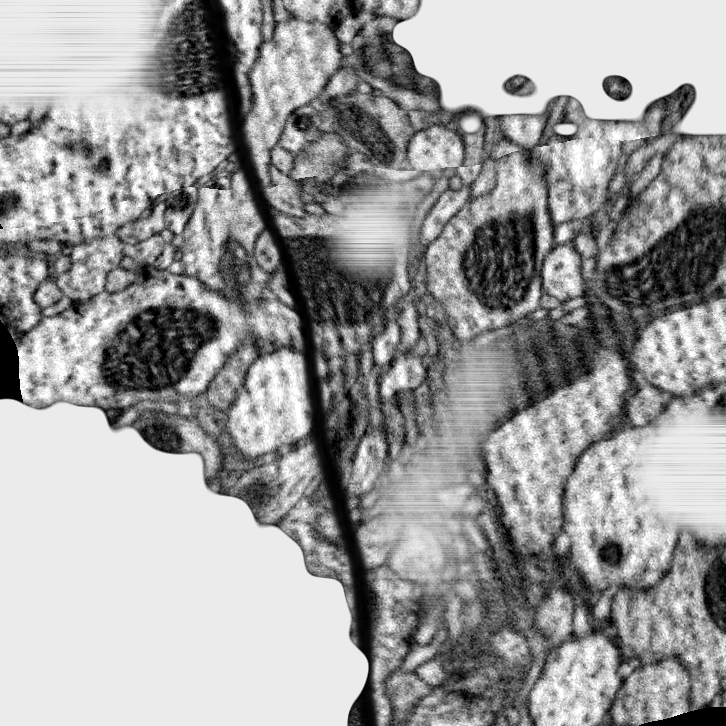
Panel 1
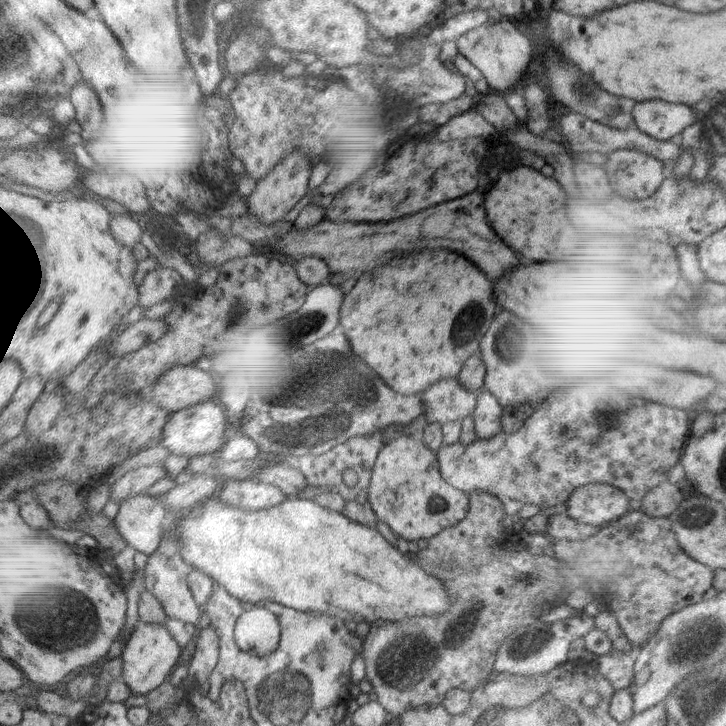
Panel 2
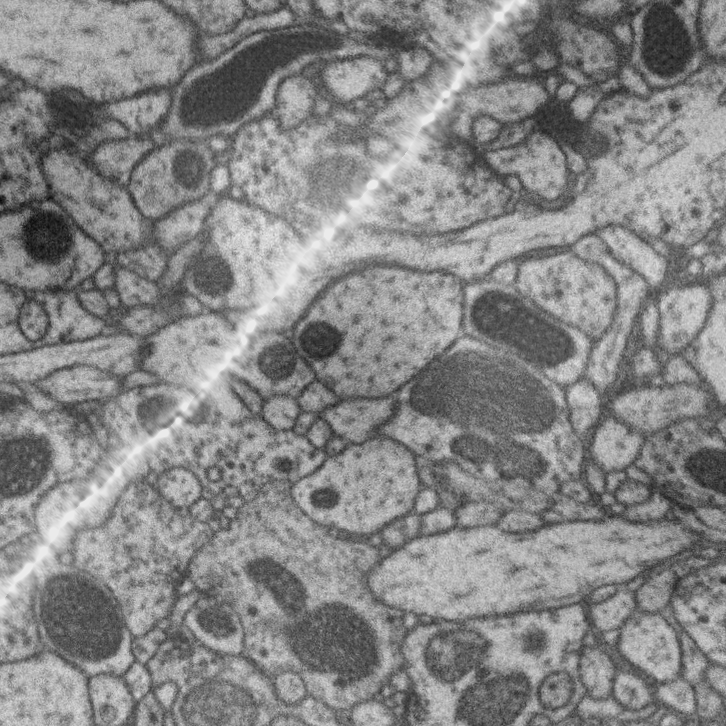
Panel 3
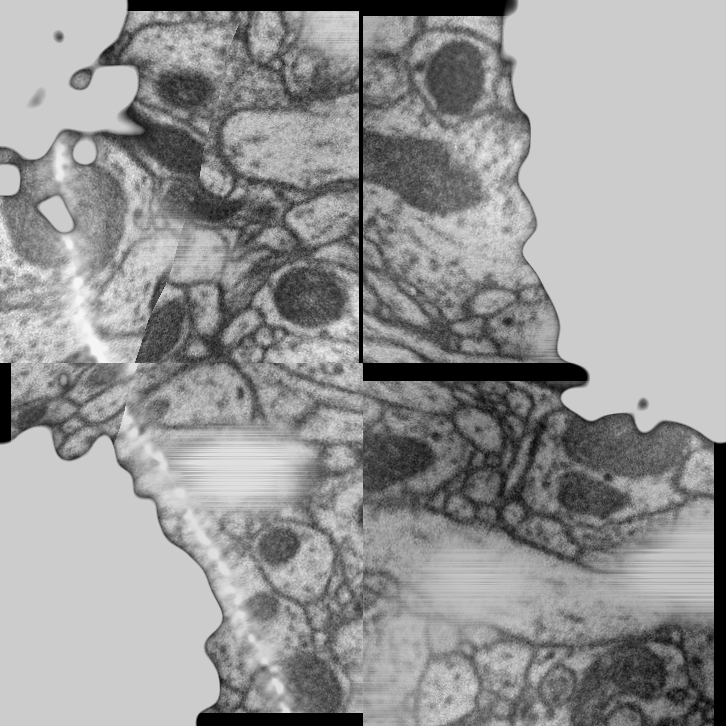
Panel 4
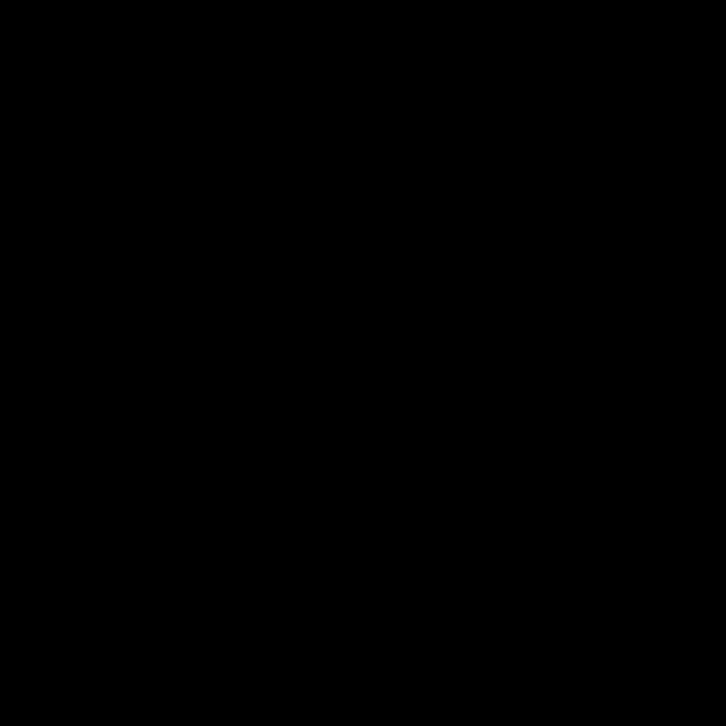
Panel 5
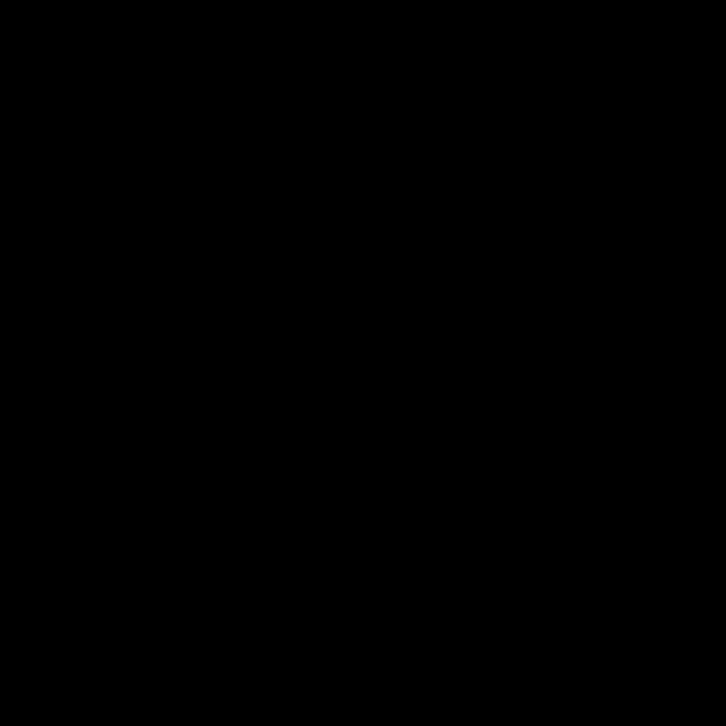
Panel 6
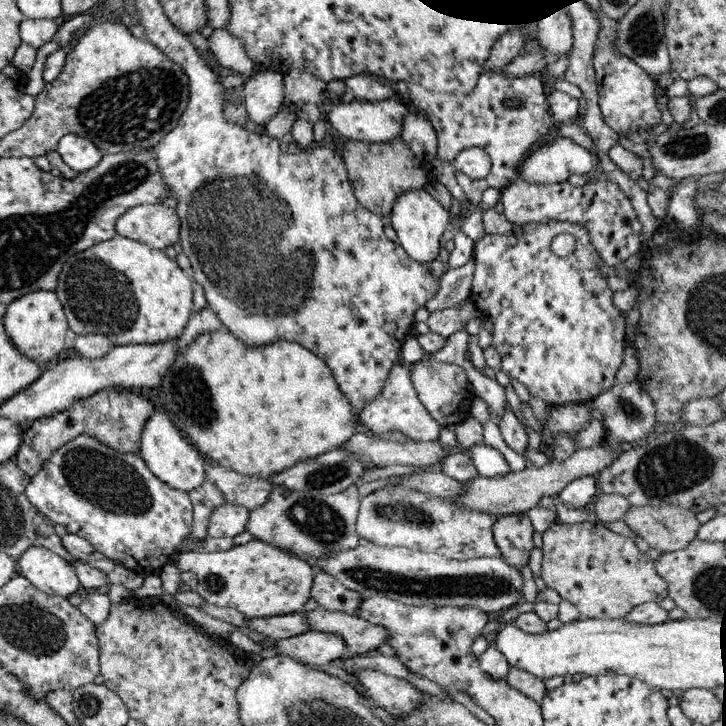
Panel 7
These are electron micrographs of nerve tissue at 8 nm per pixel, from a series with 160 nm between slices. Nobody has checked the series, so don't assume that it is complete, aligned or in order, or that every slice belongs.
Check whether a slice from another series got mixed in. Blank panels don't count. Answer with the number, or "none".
1

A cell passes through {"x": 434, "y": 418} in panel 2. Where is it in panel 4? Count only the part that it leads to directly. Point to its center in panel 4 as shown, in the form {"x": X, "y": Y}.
{"x": 703, "y": 473}

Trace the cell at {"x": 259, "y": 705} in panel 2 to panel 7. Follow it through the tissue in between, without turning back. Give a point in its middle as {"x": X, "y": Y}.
{"x": 295, "y": 718}

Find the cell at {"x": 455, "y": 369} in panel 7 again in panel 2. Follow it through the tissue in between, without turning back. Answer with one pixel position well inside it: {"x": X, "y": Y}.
{"x": 251, "y": 295}

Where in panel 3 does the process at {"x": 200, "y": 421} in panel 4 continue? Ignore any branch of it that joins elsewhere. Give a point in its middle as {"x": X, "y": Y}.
{"x": 196, "y": 353}

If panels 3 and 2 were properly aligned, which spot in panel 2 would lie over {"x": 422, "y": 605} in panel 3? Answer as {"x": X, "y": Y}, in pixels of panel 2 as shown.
{"x": 346, "y": 597}

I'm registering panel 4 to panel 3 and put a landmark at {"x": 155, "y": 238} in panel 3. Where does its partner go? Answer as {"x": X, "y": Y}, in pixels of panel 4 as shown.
{"x": 211, "y": 296}

